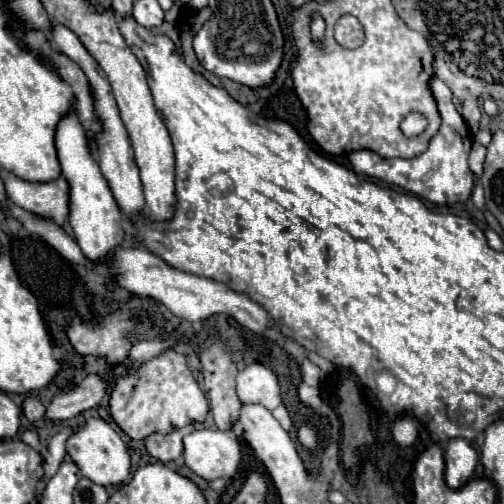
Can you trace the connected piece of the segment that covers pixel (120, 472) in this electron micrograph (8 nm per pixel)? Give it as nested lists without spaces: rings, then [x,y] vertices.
[[[91,418],[85,426],[79,426],[67,440],[67,452],[79,466],[81,474],[101,486],[123,486],[131,472],[131,456],[119,434],[101,418]]]

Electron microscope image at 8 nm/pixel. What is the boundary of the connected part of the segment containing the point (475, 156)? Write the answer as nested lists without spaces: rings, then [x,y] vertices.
[[[473,144],[469,155],[469,168],[477,178],[483,174],[483,164],[486,156],[486,148],[480,144]]]

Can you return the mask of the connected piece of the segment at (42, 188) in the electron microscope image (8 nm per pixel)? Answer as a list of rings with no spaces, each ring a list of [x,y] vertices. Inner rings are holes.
[[[1,170],[1,178],[13,204],[39,218],[53,220],[59,228],[65,228],[69,218],[69,184],[63,176],[53,182],[33,184]]]

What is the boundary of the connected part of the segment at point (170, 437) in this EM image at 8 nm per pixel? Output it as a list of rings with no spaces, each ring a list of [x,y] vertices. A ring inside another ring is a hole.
[[[179,430],[169,434],[151,434],[145,438],[145,448],[153,458],[161,460],[163,464],[173,462],[183,452],[183,434]]]

